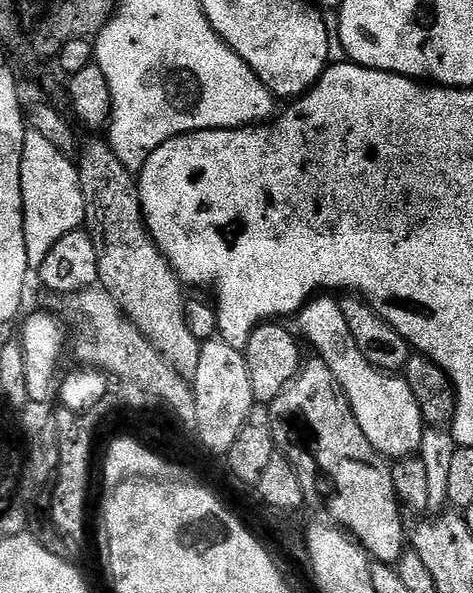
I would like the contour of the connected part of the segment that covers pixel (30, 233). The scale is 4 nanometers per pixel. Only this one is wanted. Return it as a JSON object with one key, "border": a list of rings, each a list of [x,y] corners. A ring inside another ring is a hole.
{"border":[[[35,135],[25,136],[24,158],[22,159],[22,203],[24,204],[24,230],[26,231],[26,259],[29,270],[38,271],[50,255],[50,247],[62,239],[62,235],[70,235],[75,229],[84,225],[84,196],[80,186],[80,175],[77,166],[69,158],[50,143],[50,139],[42,139]]]}

